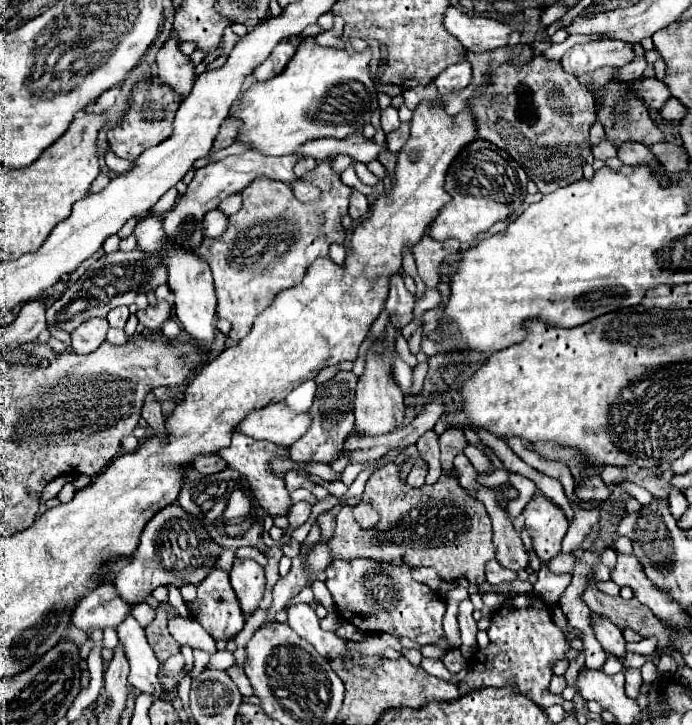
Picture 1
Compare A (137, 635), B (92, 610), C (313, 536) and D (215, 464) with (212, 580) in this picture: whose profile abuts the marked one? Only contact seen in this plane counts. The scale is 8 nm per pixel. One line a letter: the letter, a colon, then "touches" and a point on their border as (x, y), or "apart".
A: apart
B: apart
C: apart
D: apart

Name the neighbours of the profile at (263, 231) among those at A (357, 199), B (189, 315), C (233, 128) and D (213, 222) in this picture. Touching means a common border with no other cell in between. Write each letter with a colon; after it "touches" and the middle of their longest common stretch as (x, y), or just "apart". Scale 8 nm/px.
A: touches (348, 200)
B: touches (212, 281)
C: apart
D: touches (220, 235)

